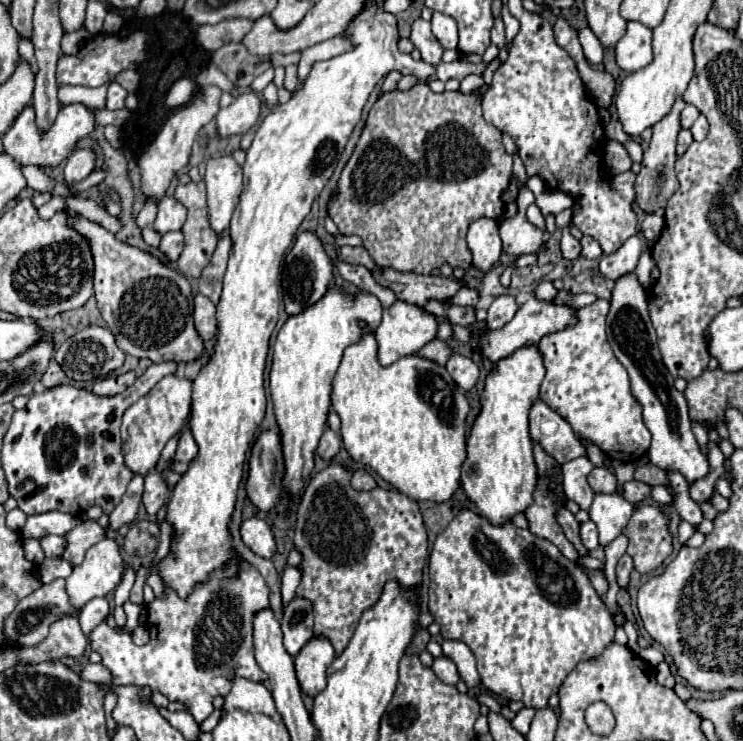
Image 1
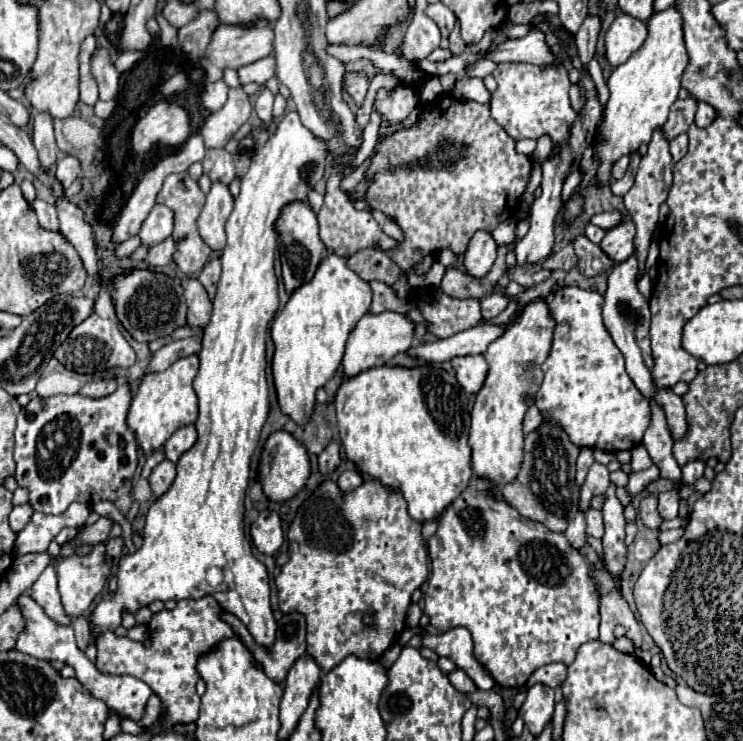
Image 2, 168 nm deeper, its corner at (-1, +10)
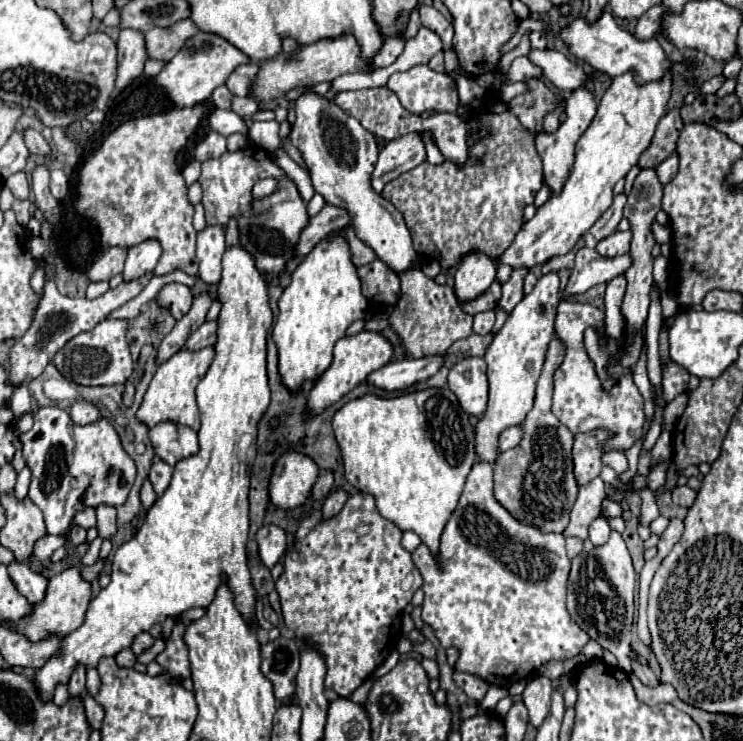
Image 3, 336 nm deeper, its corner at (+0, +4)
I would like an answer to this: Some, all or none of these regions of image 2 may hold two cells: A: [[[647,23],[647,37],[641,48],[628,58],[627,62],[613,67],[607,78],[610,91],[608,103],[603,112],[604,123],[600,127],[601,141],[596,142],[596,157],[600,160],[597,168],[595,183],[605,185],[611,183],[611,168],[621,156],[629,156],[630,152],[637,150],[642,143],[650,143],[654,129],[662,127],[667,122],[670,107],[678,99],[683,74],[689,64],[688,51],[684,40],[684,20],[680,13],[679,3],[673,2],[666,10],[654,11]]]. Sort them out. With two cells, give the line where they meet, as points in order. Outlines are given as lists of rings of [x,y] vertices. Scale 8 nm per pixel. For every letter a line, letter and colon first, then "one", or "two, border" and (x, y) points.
A: one

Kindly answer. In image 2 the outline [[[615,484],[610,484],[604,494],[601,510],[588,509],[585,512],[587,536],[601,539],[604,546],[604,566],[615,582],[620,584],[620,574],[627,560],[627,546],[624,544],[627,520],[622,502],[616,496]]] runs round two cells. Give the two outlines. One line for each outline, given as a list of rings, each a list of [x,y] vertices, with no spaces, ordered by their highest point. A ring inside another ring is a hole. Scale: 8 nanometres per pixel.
[[[610,484],[604,494],[604,503],[601,507],[604,534],[601,538],[604,546],[604,566],[615,582],[620,584],[620,574],[625,568],[627,560],[627,546],[624,544],[627,520],[625,520],[622,502],[616,496],[615,484]]]
[[[588,509],[585,512],[587,536],[601,539],[604,534],[603,517],[601,510]]]

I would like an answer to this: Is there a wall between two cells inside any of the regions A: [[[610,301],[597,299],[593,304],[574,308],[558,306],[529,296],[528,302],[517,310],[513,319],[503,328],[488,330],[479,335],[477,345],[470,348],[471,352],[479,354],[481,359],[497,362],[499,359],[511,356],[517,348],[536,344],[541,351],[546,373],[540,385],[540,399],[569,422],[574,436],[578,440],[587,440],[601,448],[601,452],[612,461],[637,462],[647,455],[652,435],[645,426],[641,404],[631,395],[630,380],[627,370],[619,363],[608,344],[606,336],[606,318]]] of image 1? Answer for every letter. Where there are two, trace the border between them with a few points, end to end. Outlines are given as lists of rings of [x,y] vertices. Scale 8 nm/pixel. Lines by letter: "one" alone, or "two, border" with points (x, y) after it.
A: two, border (576, 308), (574, 310), (575, 321), (572, 324), (557, 331), (550, 331), (536, 345)

